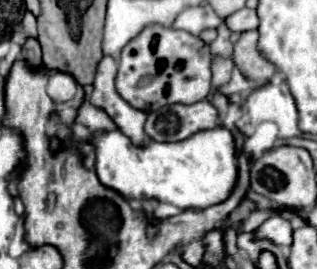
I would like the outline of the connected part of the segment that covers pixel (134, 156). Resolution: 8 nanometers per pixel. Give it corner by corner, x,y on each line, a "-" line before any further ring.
218,126
212,130
204,130
194,134
192,138
186,138
182,142
150,142
144,148
134,146
130,138
126,138
120,130
102,132
92,138
88,138
96,148
96,174
104,186
116,188
120,194
124,194
128,200
140,200
142,196
158,198
160,202
172,204
180,210
192,210
192,208
208,208
214,204
224,202
238,180
238,160
236,160
236,144
232,138
232,132

